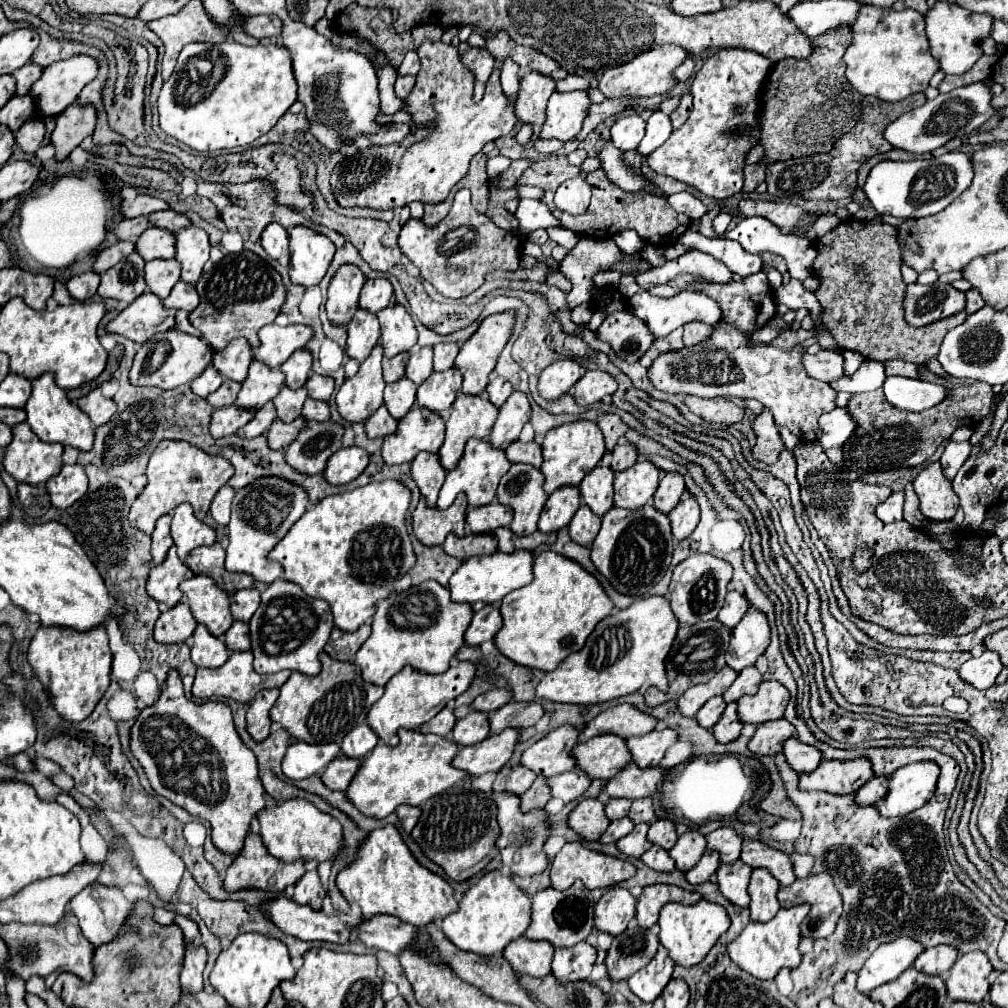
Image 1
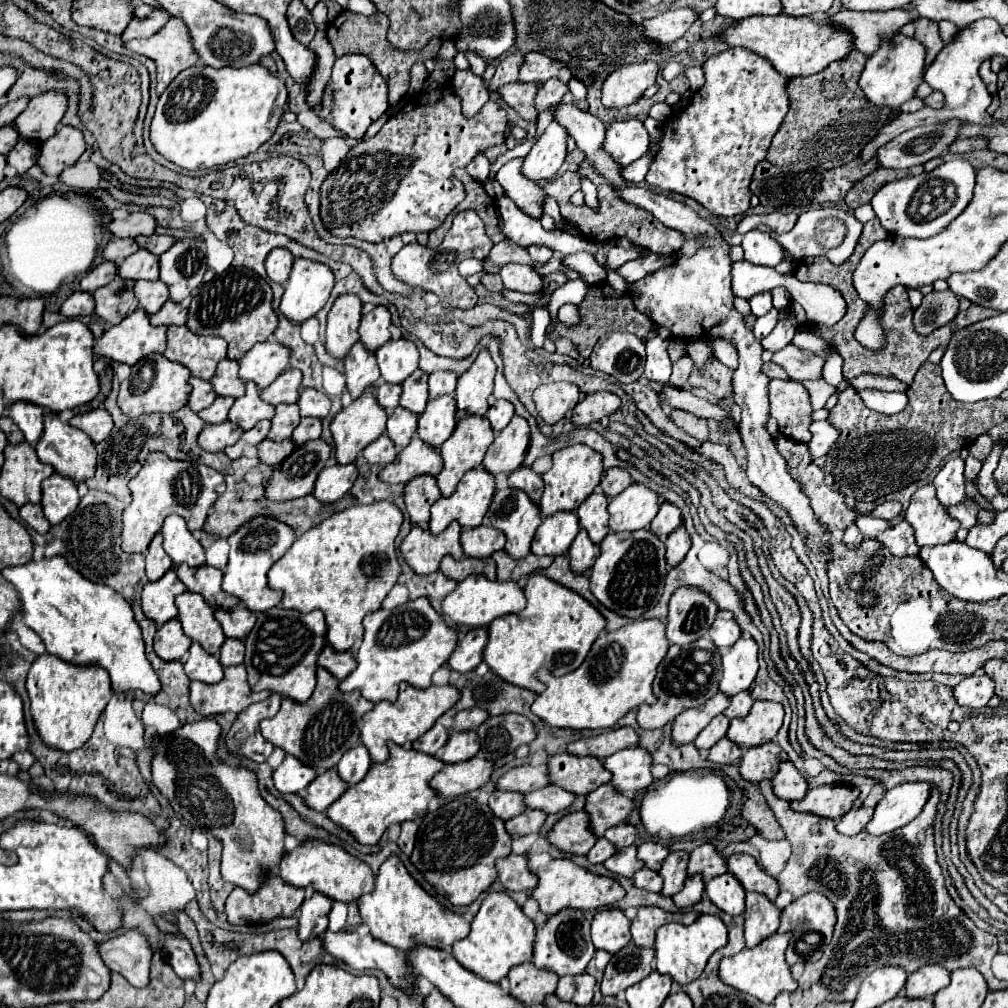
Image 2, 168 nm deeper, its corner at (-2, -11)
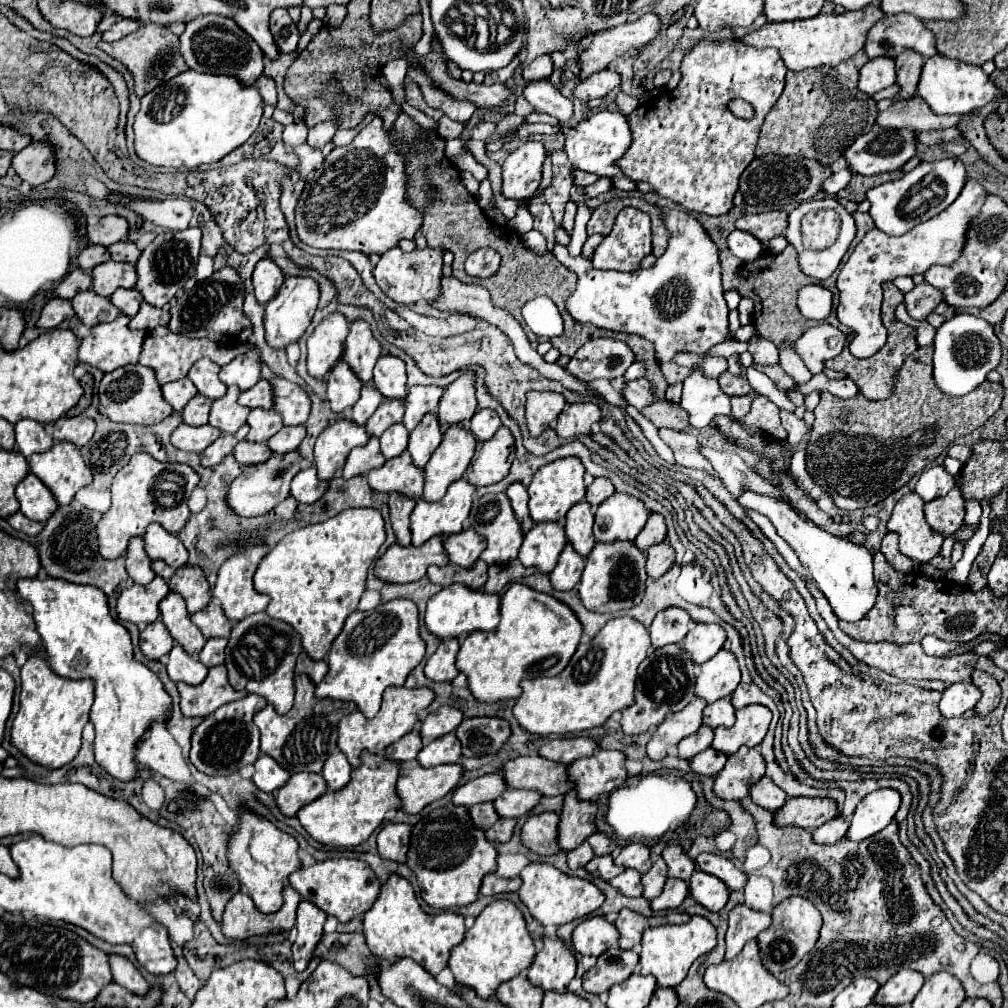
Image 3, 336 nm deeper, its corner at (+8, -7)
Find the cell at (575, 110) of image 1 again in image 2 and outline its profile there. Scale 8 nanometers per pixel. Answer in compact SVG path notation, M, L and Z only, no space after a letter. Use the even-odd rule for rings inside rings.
M552 122L526 154L520 172L532 182L552 180L566 158L566 140L568 132L560 124Z

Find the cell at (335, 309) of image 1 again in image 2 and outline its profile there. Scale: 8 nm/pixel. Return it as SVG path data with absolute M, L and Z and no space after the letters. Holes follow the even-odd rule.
M354 294L340 296L330 308L324 346L332 358L344 360L352 344L358 342L358 324L362 318L360 310L362 310L362 304Z

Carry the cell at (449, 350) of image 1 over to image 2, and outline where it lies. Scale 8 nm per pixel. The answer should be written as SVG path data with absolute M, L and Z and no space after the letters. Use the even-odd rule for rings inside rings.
M434 372L428 376L428 392L430 400L446 394L454 394L456 390L456 380L458 376L454 372Z

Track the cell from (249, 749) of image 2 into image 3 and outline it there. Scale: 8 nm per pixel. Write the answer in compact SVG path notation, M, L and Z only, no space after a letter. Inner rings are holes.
M248 694L238 702L224 704L212 716L204 718L204 722L192 734L192 750L190 760L196 770L204 774L220 774L228 776L240 770L246 764L254 764L260 756L260 732L252 722L252 716L266 706L266 700L258 694Z

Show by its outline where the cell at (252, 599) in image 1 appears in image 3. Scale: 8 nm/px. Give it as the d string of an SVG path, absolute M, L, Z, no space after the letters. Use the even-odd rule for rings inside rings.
M210 602L208 608L192 614L192 620L194 624L198 624L204 638L228 638L232 630L232 622L226 618L216 602Z

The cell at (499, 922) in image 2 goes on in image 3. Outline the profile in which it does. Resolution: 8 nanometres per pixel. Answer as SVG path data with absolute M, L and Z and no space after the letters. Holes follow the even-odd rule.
M494 900L476 918L474 926L466 930L464 940L452 948L448 966L458 984L470 986L478 996L494 996L498 984L522 974L534 960L534 940L526 930L522 912L510 900Z

